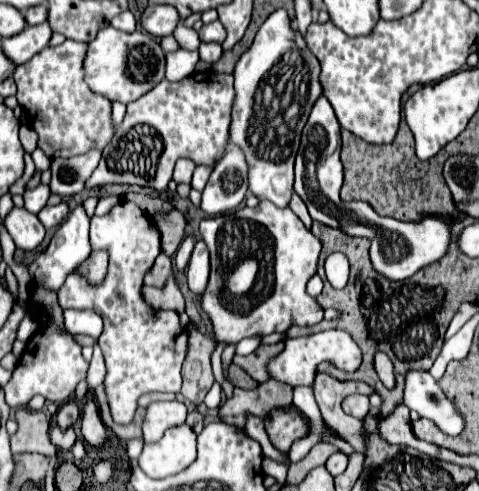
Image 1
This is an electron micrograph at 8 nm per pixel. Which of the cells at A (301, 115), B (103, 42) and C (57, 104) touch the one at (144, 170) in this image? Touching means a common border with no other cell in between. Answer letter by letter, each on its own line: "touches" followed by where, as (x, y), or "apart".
A: touches (232, 114)
B: touches (147, 92)
C: touches (111, 138)

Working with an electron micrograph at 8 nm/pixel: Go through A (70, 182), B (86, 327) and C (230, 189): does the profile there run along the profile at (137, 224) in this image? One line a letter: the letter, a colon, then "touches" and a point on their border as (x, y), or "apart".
A: apart
B: touches (93, 311)
C: apart

